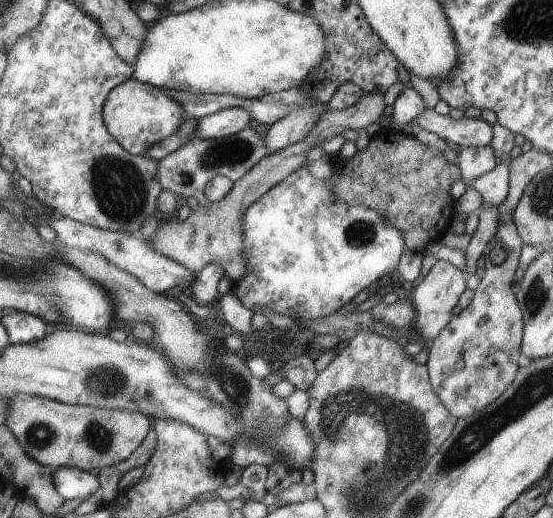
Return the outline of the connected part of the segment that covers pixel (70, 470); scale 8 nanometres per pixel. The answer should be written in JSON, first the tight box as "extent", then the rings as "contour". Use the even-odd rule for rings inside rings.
{"extent":[52,466,100,500],"contour":[[[59,466],[52,467],[52,481],[65,500],[85,498],[90,496],[100,487],[96,471],[82,471],[77,467]]]}

